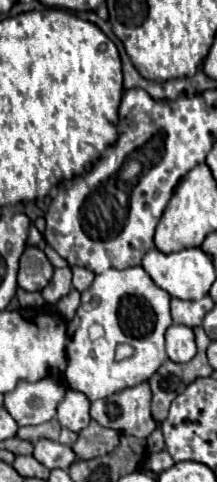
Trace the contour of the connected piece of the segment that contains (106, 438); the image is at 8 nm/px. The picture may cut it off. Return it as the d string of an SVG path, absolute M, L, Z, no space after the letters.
M92 420L84 430L80 430L72 450L80 460L90 460L112 452L116 446L118 446L118 432L112 428L104 428Z

